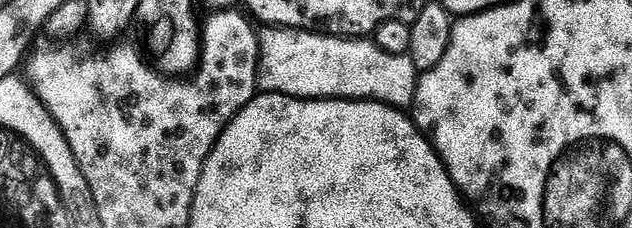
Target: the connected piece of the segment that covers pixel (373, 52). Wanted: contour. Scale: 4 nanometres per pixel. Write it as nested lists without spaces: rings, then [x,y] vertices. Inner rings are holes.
[[[268,26],[259,31],[258,37],[260,39],[258,86],[261,91],[313,100],[335,98],[383,102],[385,106],[397,108],[408,108],[415,103],[418,71],[407,54],[390,56],[390,52],[382,52],[382,48],[378,48],[375,41],[364,38],[333,38],[310,30],[289,30],[286,26]]]

